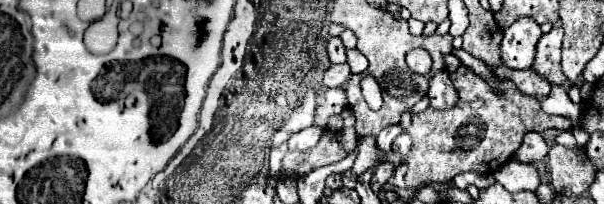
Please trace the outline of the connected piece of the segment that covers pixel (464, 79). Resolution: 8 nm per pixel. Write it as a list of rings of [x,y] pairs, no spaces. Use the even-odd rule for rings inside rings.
[[[461,65],[449,77],[459,95],[457,107],[443,111],[429,107],[423,113],[413,115],[411,127],[407,129],[413,139],[413,147],[405,157],[407,187],[419,187],[429,181],[439,181],[431,177],[443,177],[443,181],[451,181],[463,171],[493,173],[515,155],[525,133],[541,133],[545,129],[573,129],[573,121],[569,117],[547,115],[541,109],[541,103],[535,97],[521,93],[511,79],[497,77],[501,93],[495,93],[493,85],[489,85],[481,75],[465,65]]]

